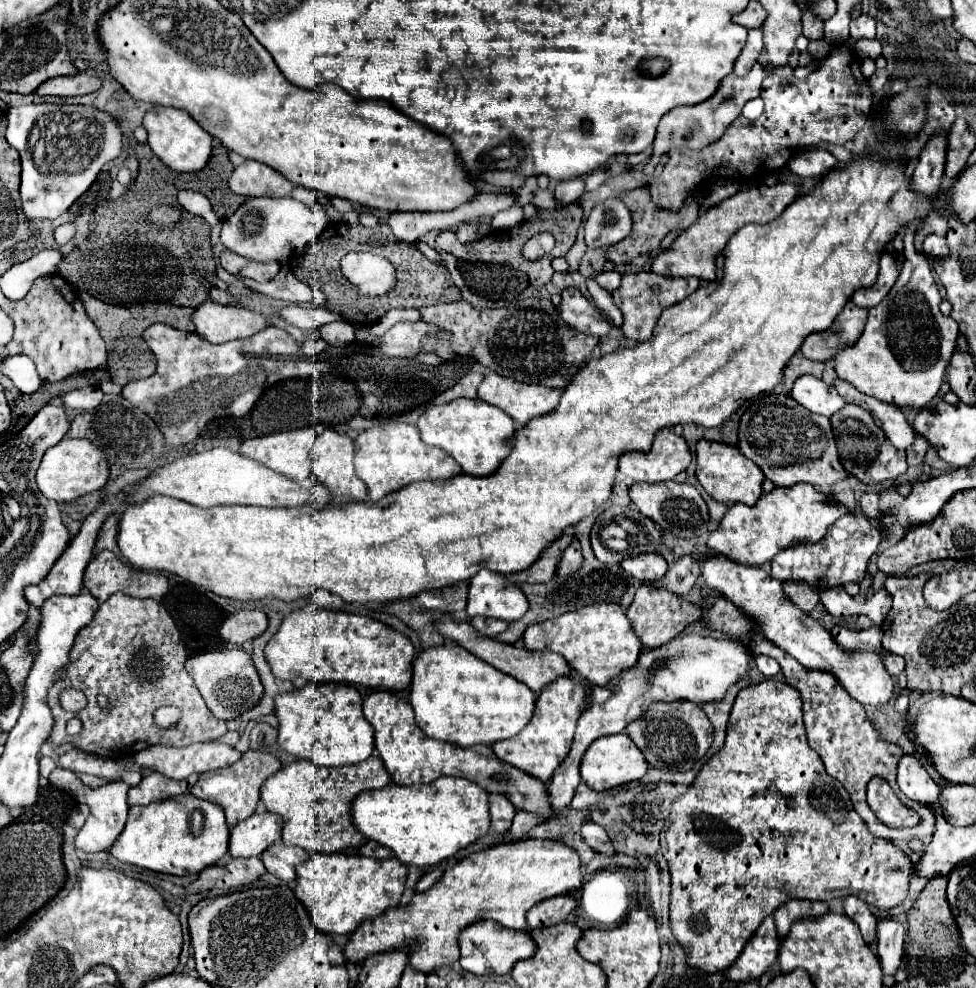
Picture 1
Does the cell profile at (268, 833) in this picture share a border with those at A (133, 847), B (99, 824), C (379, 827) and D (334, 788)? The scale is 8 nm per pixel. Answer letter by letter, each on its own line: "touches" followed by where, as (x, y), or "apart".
A: touches (228, 840)
B: apart
C: apart
D: touches (282, 821)

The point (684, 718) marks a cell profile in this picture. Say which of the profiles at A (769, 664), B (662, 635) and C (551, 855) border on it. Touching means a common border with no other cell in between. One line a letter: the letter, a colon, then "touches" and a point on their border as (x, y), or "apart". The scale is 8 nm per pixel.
A: apart
B: apart
C: apart

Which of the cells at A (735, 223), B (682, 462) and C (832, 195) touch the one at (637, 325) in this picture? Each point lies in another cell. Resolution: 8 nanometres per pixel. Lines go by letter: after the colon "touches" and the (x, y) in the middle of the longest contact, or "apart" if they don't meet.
A: touches (673, 276)
B: apart
C: touches (666, 308)

